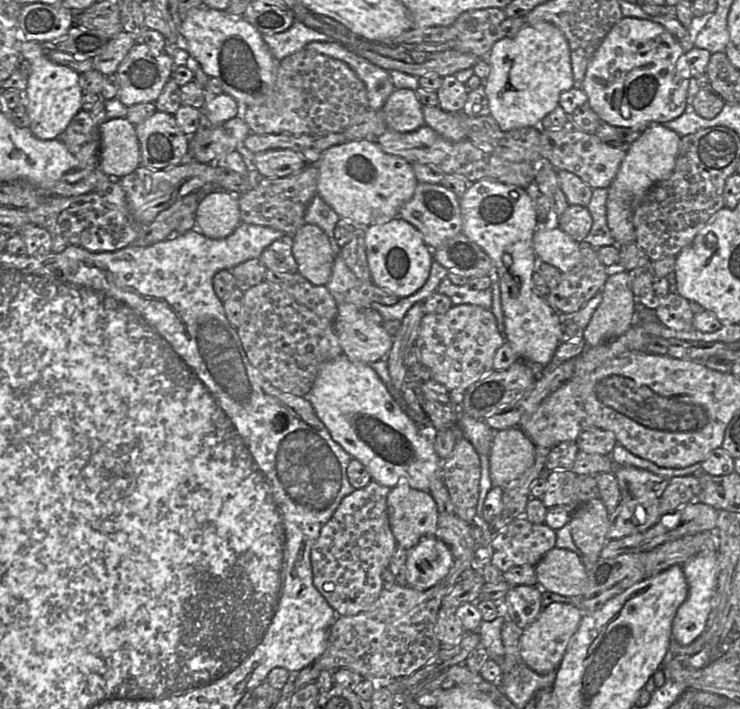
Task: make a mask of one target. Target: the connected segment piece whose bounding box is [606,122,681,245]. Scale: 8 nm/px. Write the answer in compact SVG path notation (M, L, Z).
M653 122L631 144L608 187L607 224L611 235L619 245L635 242L632 223L633 213L645 194L658 182L669 178L674 170L681 137L663 124Z

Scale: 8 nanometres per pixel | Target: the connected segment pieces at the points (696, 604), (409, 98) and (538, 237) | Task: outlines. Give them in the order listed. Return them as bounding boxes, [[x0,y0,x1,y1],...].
[[672,552,718,646],[381,89,425,132],[532,227,581,273]]

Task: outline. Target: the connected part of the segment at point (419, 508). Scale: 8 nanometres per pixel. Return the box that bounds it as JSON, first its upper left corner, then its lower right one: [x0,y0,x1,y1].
[387,483,439,551]

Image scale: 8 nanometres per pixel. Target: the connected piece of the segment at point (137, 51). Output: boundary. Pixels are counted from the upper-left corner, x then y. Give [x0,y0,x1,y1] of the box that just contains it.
[118,41,174,106]

